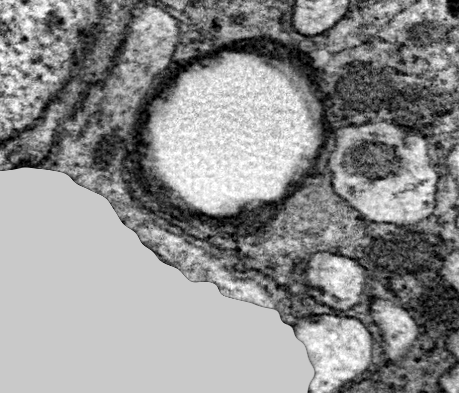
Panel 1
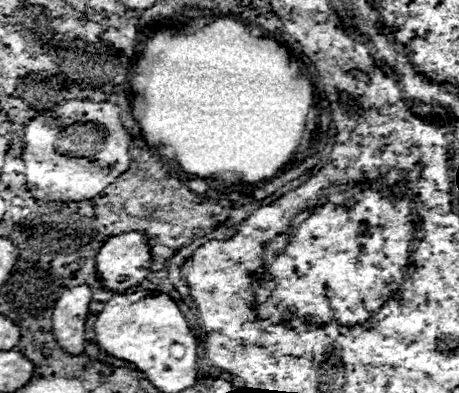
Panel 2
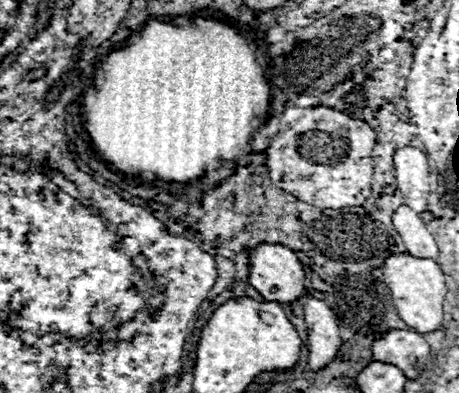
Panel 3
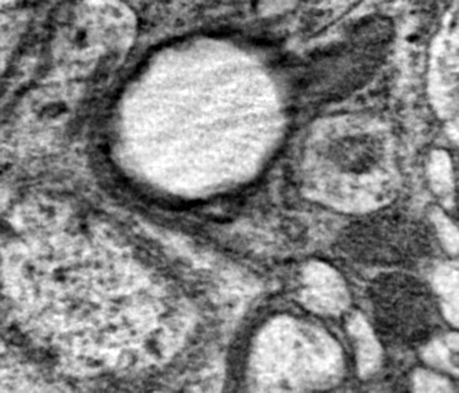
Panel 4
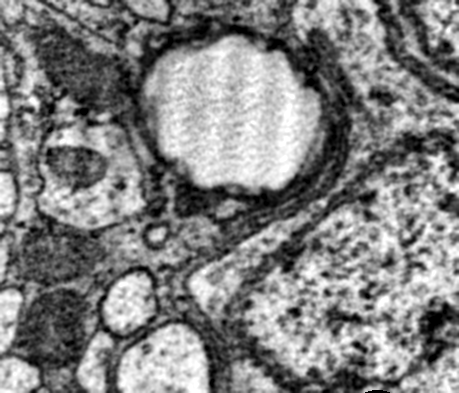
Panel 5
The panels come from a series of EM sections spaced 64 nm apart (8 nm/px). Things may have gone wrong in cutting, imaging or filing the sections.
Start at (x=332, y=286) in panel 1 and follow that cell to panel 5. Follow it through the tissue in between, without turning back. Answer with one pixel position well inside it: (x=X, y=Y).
(x=129, y=305)

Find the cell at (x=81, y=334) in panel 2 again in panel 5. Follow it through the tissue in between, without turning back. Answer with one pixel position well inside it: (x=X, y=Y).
(x=90, y=375)

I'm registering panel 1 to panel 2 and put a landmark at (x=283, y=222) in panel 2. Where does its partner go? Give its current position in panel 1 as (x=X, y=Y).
(x=183, y=257)

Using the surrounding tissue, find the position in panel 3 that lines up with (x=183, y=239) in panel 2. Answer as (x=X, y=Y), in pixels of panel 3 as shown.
(x=208, y=243)

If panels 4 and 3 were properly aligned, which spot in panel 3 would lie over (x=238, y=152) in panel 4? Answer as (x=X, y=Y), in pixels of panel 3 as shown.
(x=216, y=135)

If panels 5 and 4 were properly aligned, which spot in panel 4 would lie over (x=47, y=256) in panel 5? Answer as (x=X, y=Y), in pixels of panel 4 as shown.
(x=404, y=238)

